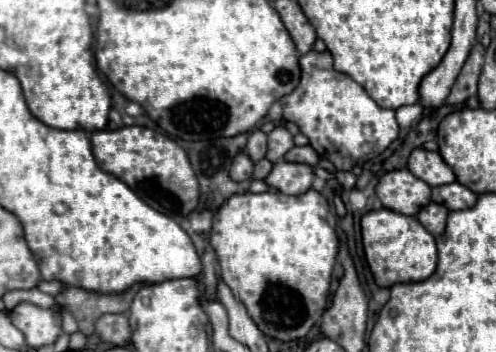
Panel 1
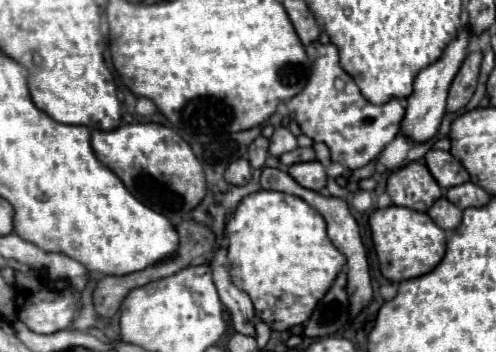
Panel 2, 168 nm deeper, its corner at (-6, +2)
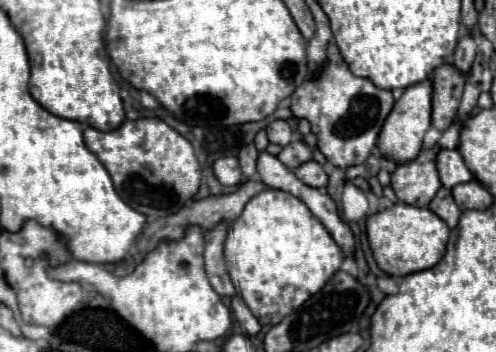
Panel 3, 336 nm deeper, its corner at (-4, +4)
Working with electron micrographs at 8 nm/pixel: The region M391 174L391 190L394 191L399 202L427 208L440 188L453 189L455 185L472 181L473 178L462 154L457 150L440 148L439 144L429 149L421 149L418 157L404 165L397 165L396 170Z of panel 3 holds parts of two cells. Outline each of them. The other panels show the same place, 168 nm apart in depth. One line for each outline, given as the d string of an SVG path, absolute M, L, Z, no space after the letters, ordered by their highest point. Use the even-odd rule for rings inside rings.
M439 144L421 149L418 157L396 166L391 173L391 190L399 202L429 208L430 201L443 187L436 166L440 150Z
M441 148L436 166L442 186L447 189L453 189L455 185L472 181L473 175L466 167L462 154L457 150Z

